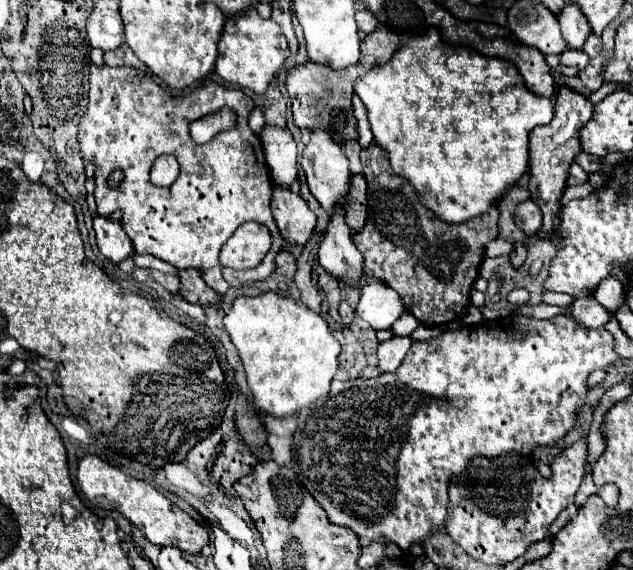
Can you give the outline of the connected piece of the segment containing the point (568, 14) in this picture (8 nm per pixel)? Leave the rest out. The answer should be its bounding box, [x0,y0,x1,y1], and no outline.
[557,2,591,50]

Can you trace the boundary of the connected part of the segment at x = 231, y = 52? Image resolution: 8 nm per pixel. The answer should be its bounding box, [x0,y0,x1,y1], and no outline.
[215,6,287,94]

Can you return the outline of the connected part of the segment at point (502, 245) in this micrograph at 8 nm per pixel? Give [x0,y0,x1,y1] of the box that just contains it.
[484,240,513,258]

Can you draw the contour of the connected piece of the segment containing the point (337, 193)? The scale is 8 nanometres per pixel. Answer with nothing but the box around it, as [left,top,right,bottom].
[301,128,351,214]

